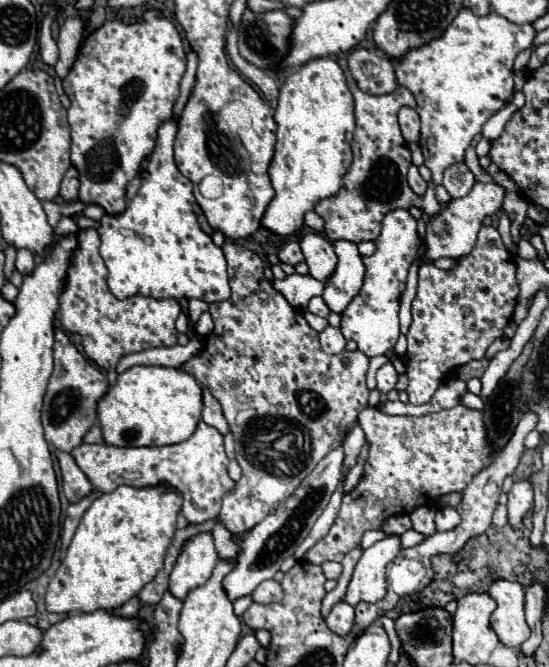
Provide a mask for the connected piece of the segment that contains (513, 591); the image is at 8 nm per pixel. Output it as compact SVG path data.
M495 581L489 595L497 601L497 609L491 613L491 629L497 633L505 647L519 647L529 637L525 623L525 591L517 581Z

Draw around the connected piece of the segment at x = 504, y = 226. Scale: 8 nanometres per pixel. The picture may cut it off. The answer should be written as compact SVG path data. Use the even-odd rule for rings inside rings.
M503 213L501 219L499 219L499 233L501 233L501 239L503 239L505 247L511 251L511 247L513 247L513 239L511 239L511 221L509 221L509 217L507 217L505 213Z

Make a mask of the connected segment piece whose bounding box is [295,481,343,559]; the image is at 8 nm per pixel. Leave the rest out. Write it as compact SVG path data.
M343 481L339 483L339 489L331 495L327 509L325 509L325 511L321 513L321 517L315 521L315 525L313 525L313 529L311 529L309 537L307 537L307 539L297 547L297 551L295 551L295 557L297 557L297 559L303 559L305 551L307 551L307 549L311 549L311 547L321 539L321 537L325 537L325 535L327 535L329 527L333 525L333 521L335 521L335 517L337 517L337 511L339 511L339 505L341 505L341 497L343 497Z

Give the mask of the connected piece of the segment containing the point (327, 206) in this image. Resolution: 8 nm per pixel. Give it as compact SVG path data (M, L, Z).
M347 75L347 85L355 97L355 135L353 135L353 163L351 169L345 175L343 189L323 199L315 211L325 221L325 235L329 241L347 239L353 243L361 241L375 241L381 233L383 217L393 209L423 209L421 197L411 191L407 185L407 167L411 163L409 147L401 135L399 123L397 123L397 111L403 105L415 107L415 99L409 89L399 87L395 93L389 95L369 95L363 93L351 75Z

